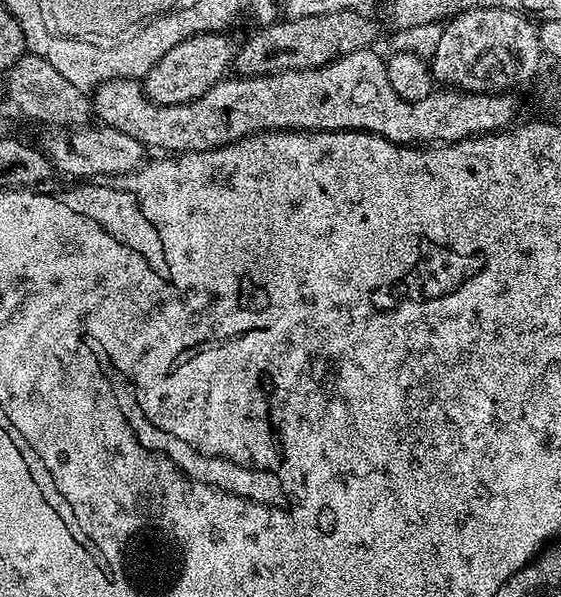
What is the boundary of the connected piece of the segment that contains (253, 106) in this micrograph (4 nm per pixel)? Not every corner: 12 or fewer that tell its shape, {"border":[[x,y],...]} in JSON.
{"border":[[374,49],[303,71],[223,77],[153,103],[92,91],[99,124],[166,153],[260,131],[461,143],[515,122],[517,94],[404,101]]}

